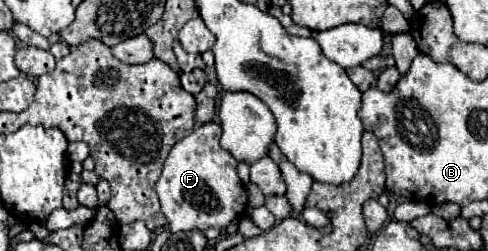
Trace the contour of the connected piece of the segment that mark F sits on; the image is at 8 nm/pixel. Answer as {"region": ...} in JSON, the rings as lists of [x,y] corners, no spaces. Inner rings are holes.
{"region":[[[207,122],[171,148],[163,164],[161,178],[155,184],[155,192],[159,196],[161,210],[171,232],[203,228],[223,230],[235,218],[241,218],[245,214],[247,190],[237,174],[237,160],[221,148],[219,138],[221,126]]]}

